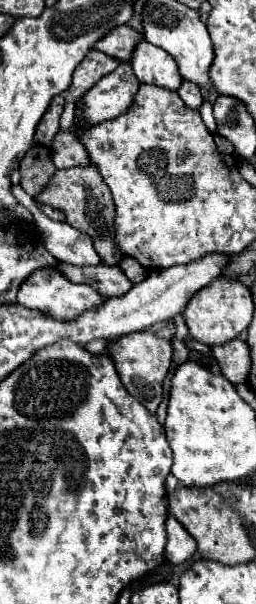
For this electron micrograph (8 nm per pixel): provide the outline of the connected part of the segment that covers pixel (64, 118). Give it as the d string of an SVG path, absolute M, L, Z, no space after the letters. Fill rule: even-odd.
M66 101L66 107L64 107L60 118L60 129L62 131L72 131L74 127L74 109L76 109L76 105L72 101Z

